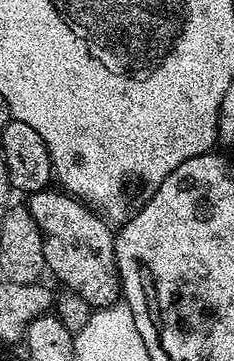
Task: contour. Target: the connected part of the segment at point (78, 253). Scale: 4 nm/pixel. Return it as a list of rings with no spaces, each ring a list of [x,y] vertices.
[[[49,187],[31,194],[26,206],[44,237],[45,263],[47,272],[53,273],[61,281],[65,290],[72,290],[93,307],[113,304],[121,296],[120,275],[116,272],[116,242],[114,229],[95,209],[84,204],[70,193],[56,187]]]

